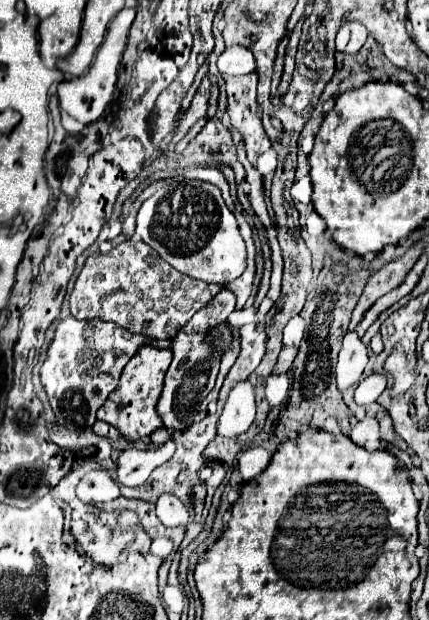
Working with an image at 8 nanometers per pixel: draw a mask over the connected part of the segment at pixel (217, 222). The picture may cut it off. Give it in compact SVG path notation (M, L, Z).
M177 175L139 207L135 233L173 269L205 283L227 285L247 267L247 247L235 215L227 209L219 187Z

